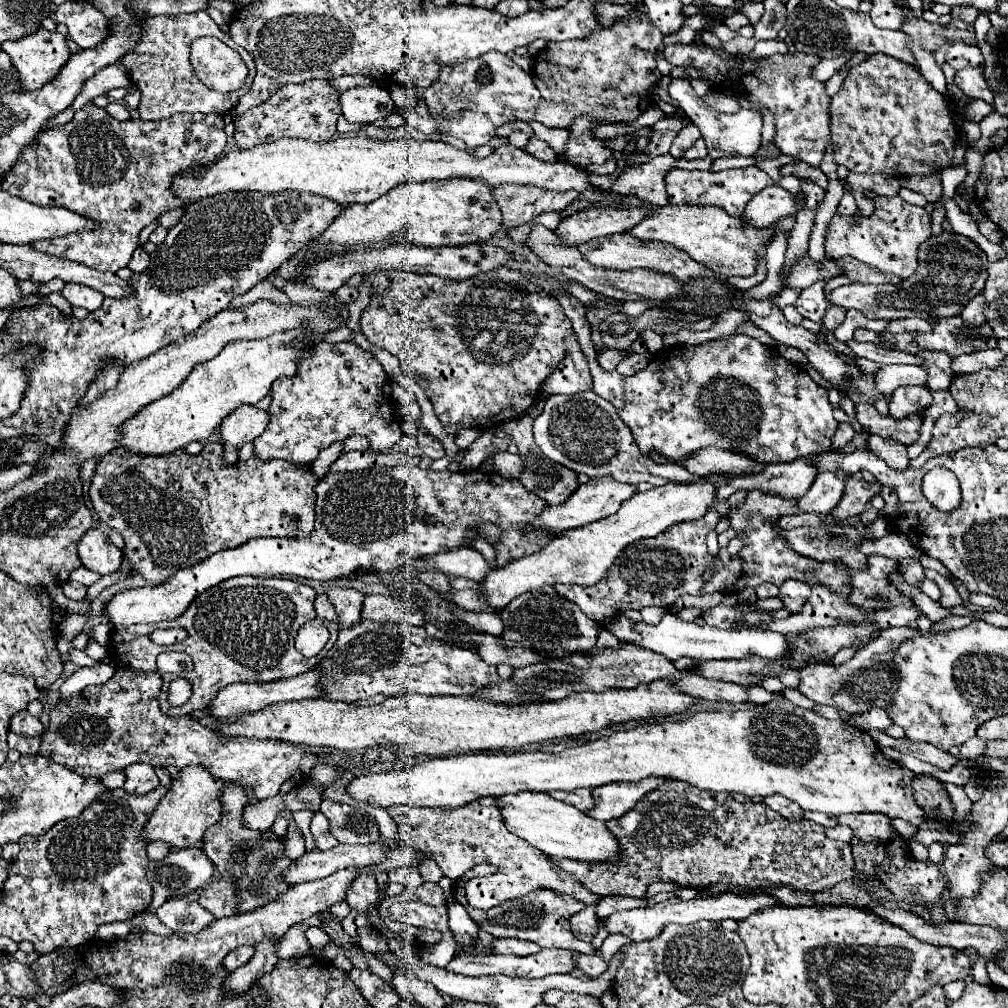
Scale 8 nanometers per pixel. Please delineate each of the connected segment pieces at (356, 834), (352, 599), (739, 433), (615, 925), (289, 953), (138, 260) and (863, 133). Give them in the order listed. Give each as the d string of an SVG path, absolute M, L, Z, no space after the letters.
M324 800L320 812L328 816L330 832L340 844L372 844L380 840L374 816L368 816L362 808Z
M330 588L328 592L330 602L334 604L338 618L340 618L340 626L348 628L352 624L356 624L362 616L360 616L360 604L364 600L364 592L358 592L354 588Z
M554 290L554 296L562 304L580 340L582 352L590 364L594 378L594 392L616 406L618 416L630 426L642 456L648 456L648 452L660 452L660 456L664 456L666 460L680 462L702 448L714 446L734 454L750 456L762 464L780 464L796 460L800 456L830 450L832 436L838 430L838 421L833 417L831 404L828 404L828 392L818 386L804 370L794 368L792 362L778 356L778 352L774 352L776 348L768 348L750 336L728 336L700 346L664 348L644 370L634 376L622 376L616 370L606 372L598 364L598 354L590 344L586 304L562 290Z
M732 892L714 896L714 898L694 898L694 900L680 900L680 898L670 898L664 900L660 904L656 904L654 908L636 908L636 910L626 910L626 912L614 912L608 918L604 918L604 928L610 934L624 934L634 942L642 942L642 940L652 940L656 938L662 928L666 924L692 924L696 920L724 920L724 918L732 918L732 920L742 920L746 916L750 916L752 912L766 908L766 906L774 906L776 900L772 896L766 894L752 894L752 896L736 896Z
M322 914L311 916L300 924L296 924L296 926L290 928L276 945L278 956L282 959L288 959L309 955L310 945L304 932L306 928L310 926L324 928L324 918L322 918Z
M136 248L132 254L132 260L128 262L128 268L134 272L144 272L150 264L150 254L144 248Z
M872 54L858 66L850 68L848 76L842 82L842 88L832 96L830 130L836 164L844 164L852 172L878 172L896 178L914 174L928 176L934 172L942 172L952 164L954 150L960 140L952 98L936 92L914 66L884 54Z

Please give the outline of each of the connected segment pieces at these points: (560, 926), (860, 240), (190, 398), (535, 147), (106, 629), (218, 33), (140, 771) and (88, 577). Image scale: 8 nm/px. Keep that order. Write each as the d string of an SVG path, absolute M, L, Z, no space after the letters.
M536 890L522 898L508 900L492 910L468 910L468 914L472 916L474 922L480 922L480 926L486 932L498 938L526 938L540 944L542 948L568 948L568 950L580 950L592 954L594 948L588 942L576 940L568 924L568 918L580 908L584 908L584 904L568 894L556 894L552 890Z
M876 196L874 212L862 216L842 216L840 212L828 224L826 230L826 256L852 256L880 272L892 272L900 278L910 278L918 266L918 246L930 236L930 214L924 208L904 202L900 196Z
M282 332L282 334L272 334L268 338L262 338L262 340L240 340L240 342L232 342L224 346L222 352L216 354L212 360L198 364L192 370L192 374L174 392L166 394L164 398L156 402L150 402L136 416L128 418L120 426L120 434L122 434L120 446L128 448L132 454L138 454L138 456L166 456L178 448L186 448L190 442L208 440L220 428L220 422L234 408L242 404L260 402L270 392L270 386L276 378L292 376L296 372L296 364L302 358L302 352L306 350L306 348L296 348L290 344L298 336L300 332Z
M536 136L530 138L530 142L528 142L528 146L526 146L526 152L534 154L536 158L540 158L540 160L544 160L544 162L552 162L552 160L556 160L556 154L554 154L552 146L546 144L544 140L538 140Z
M96 624L94 626L94 632L92 632L92 638L96 642L100 642L102 646L108 644L108 638L110 638L110 626L108 624Z
M206 10L192 12L192 14L176 14L176 16L152 16L142 22L142 28L144 28L142 40L130 54L124 56L124 66L130 74L130 80L142 92L142 104L138 108L138 114L142 120L164 120L178 112L226 114L230 108L234 108L238 104L238 98L250 90L256 68L254 68L252 56L240 46L236 46L236 50L250 70L250 74L240 90L230 92L230 94L214 92L214 90L206 88L194 74L194 70L190 66L192 40L198 40L202 36L216 36L218 40L234 46L230 36L218 28L218 24L206 14Z
M130 764L124 772L126 772L124 790L128 794L144 796L160 784L160 780L158 780L158 776L150 764Z
M80 566L76 572L72 572L70 580L76 580L76 582L80 582L84 586L92 586L96 580L100 580L100 574L98 572L92 572L92 570L84 568L84 566Z

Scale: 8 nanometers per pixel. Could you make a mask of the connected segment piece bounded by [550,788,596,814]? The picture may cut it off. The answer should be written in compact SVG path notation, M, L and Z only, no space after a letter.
M578 788L578 790L572 790L572 792L552 792L550 796L576 806L584 814L588 814L596 806L594 800L592 800L592 792L588 788Z

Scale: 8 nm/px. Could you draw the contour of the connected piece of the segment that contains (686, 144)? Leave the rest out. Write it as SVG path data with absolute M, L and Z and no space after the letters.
M690 124L688 128L684 126L684 128L678 132L678 136L674 138L672 148L670 148L670 154L676 156L676 158L680 158L698 138L700 138L700 128L696 128L694 124Z

